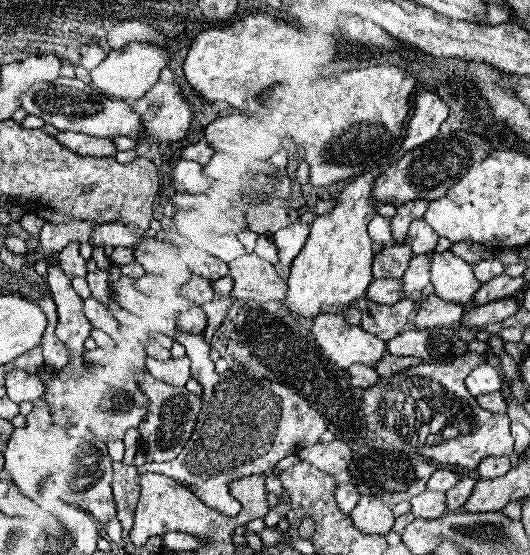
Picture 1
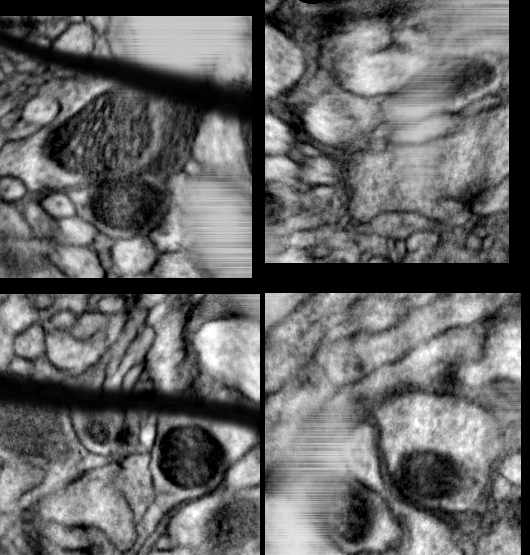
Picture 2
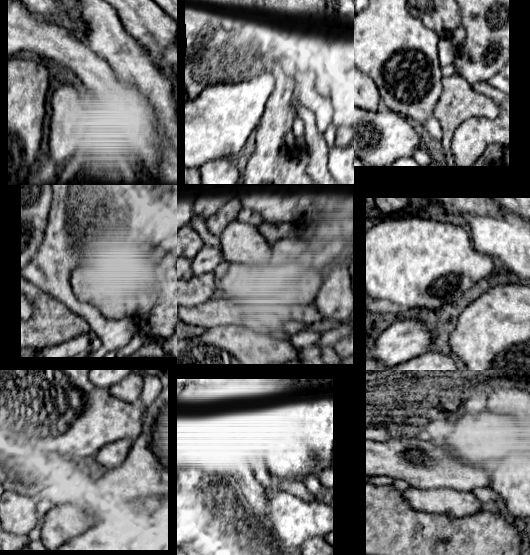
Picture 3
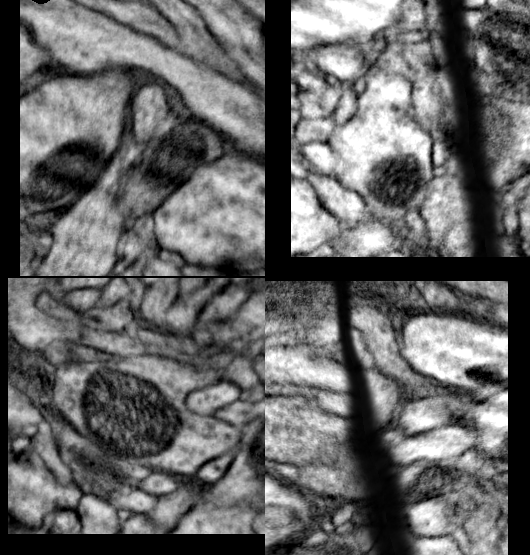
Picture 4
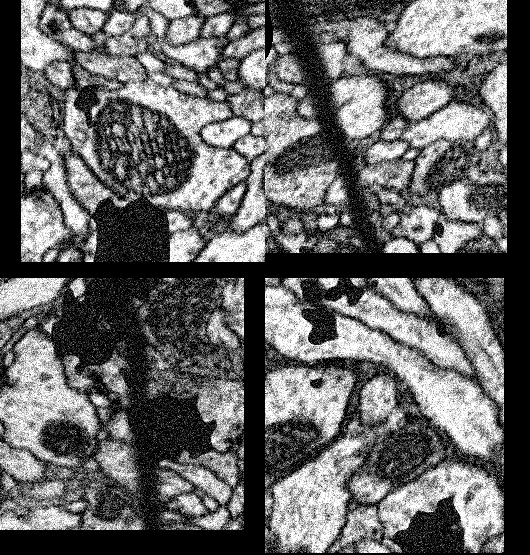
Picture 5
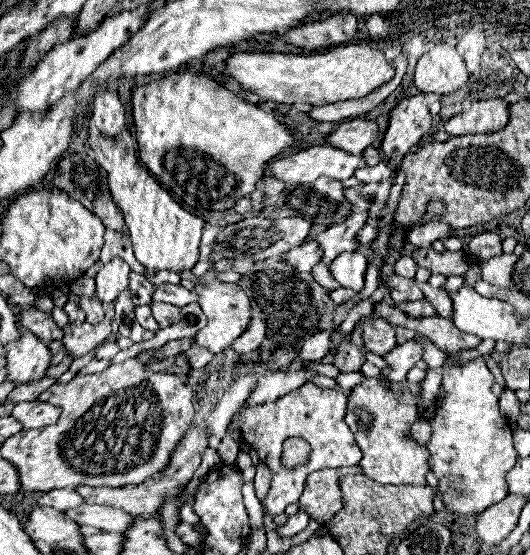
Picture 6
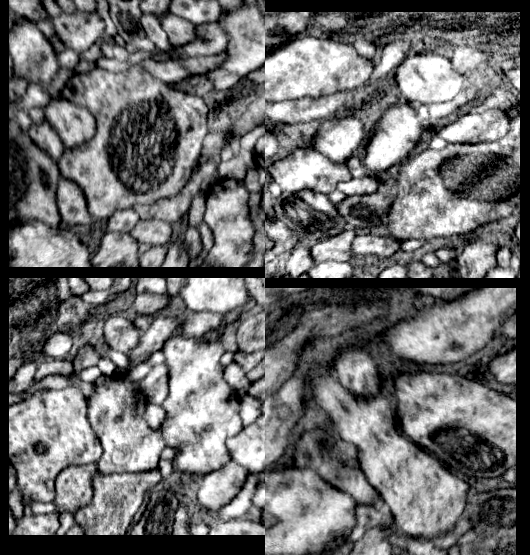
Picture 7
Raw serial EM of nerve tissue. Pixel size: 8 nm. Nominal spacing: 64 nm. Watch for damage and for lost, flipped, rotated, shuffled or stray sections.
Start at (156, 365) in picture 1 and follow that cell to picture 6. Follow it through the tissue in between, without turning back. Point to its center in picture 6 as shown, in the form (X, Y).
(400, 358)

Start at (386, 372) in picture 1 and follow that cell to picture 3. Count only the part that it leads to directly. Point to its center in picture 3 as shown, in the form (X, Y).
(178, 330)

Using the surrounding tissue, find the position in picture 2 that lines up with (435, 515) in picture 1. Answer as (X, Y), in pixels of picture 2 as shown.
(64, 244)

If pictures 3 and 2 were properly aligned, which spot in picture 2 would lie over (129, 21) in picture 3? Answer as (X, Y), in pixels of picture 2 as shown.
(308, 347)

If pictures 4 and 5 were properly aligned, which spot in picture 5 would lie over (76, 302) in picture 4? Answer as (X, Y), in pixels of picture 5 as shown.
(83, 22)

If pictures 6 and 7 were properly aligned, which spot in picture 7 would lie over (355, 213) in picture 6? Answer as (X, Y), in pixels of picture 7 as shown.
(339, 227)

